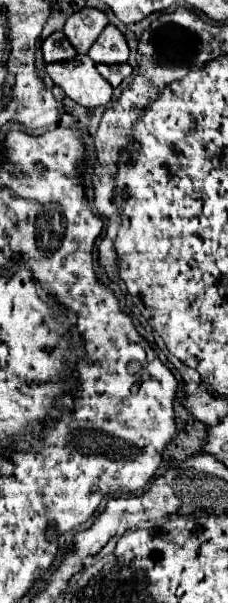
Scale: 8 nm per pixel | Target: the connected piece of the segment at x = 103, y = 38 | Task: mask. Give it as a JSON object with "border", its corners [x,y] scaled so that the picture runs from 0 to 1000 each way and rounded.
{"border":[[[478,40],[408,70],[382,93],[425,106],[531,106],[566,96],[566,76],[548,60],[496,40]]]}

